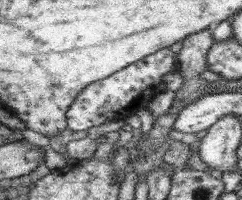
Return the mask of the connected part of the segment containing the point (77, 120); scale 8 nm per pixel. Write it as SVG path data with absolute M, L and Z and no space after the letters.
M171 47L146 57L136 64L129 65L125 69L113 74L107 79L91 84L71 105L67 113L69 128L75 131L87 131L97 125L105 125L109 121L126 119L136 113L147 109L147 102L153 101L159 93L163 93L167 85L167 73L173 73L175 69L180 71L180 53L175 53Z

